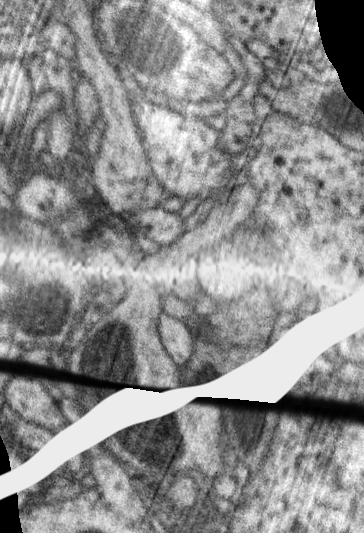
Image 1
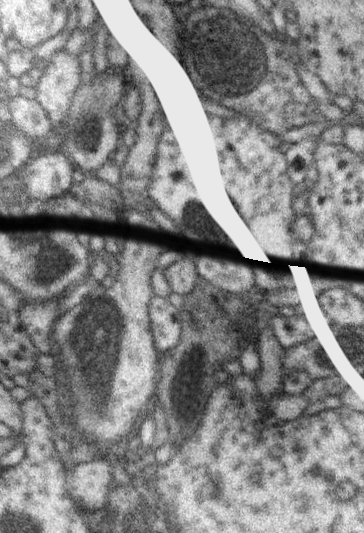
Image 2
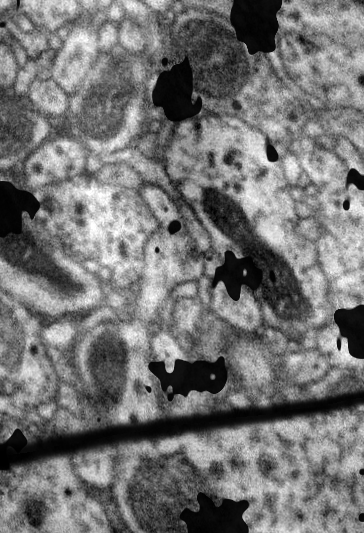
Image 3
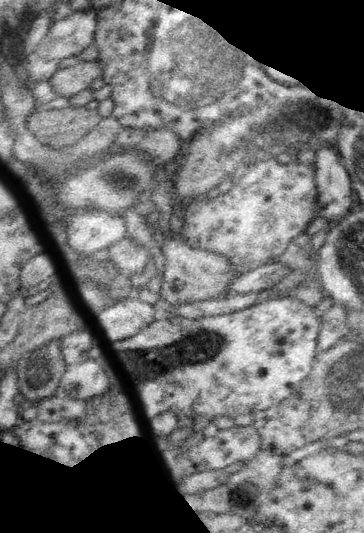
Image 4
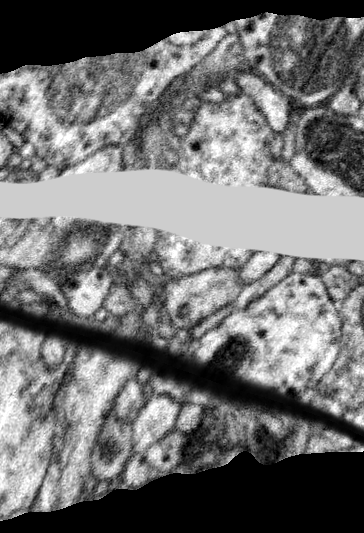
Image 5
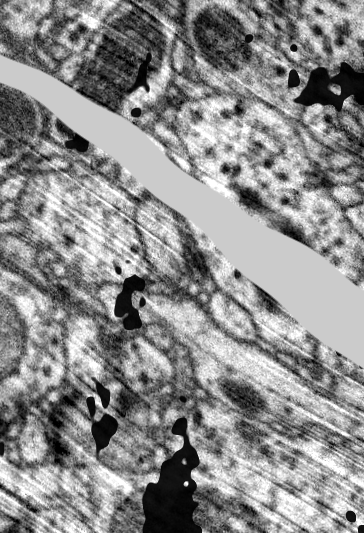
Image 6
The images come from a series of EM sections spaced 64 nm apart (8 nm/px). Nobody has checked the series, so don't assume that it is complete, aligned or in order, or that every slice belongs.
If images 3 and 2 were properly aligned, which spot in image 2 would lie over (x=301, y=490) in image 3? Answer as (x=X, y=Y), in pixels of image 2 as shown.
(x=295, y=500)

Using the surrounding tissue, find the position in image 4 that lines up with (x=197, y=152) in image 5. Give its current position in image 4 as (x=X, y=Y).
(x=240, y=192)

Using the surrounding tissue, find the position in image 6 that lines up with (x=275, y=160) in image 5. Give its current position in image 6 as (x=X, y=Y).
(x=96, y=172)

